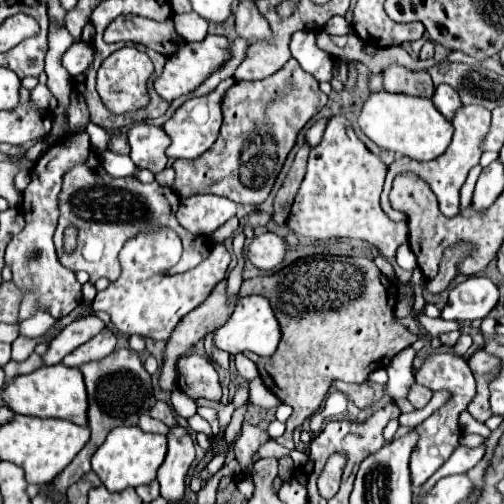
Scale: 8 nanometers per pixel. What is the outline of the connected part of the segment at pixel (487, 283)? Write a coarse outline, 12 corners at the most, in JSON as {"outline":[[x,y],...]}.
{"outline":[[470,276],[450,290],[444,320],[482,320],[498,286]]}

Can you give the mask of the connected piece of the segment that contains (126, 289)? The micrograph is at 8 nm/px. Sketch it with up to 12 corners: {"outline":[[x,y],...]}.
{"outline":[[142,234],[96,294],[122,334],[166,342],[230,264],[224,244],[170,276],[180,240]]}

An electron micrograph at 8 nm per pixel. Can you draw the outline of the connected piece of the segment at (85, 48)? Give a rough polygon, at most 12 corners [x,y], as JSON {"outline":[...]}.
{"outline":[[74,42],[62,56],[70,76],[82,74],[94,58],[94,48]]}

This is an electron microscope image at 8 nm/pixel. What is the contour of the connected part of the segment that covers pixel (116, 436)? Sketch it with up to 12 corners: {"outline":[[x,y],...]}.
{"outline":[[114,428],[92,456],[108,492],[144,486],[166,436]]}

